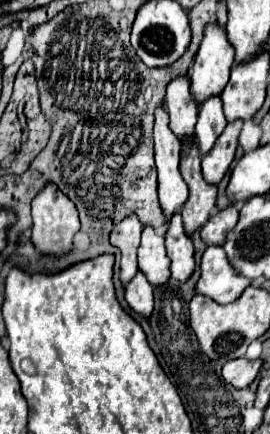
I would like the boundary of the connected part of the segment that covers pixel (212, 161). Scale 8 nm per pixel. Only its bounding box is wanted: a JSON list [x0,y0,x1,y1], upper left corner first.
[202,122,244,184]

